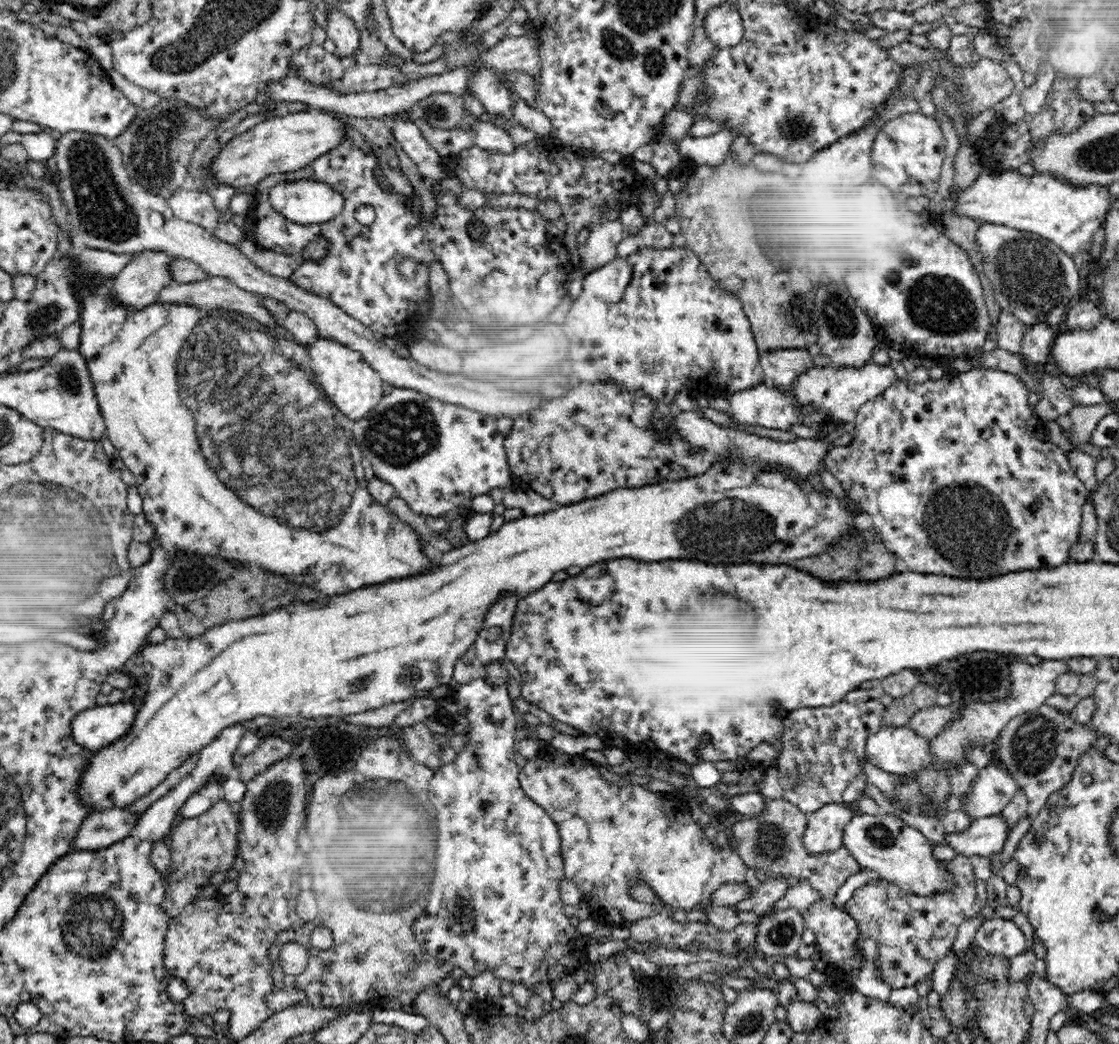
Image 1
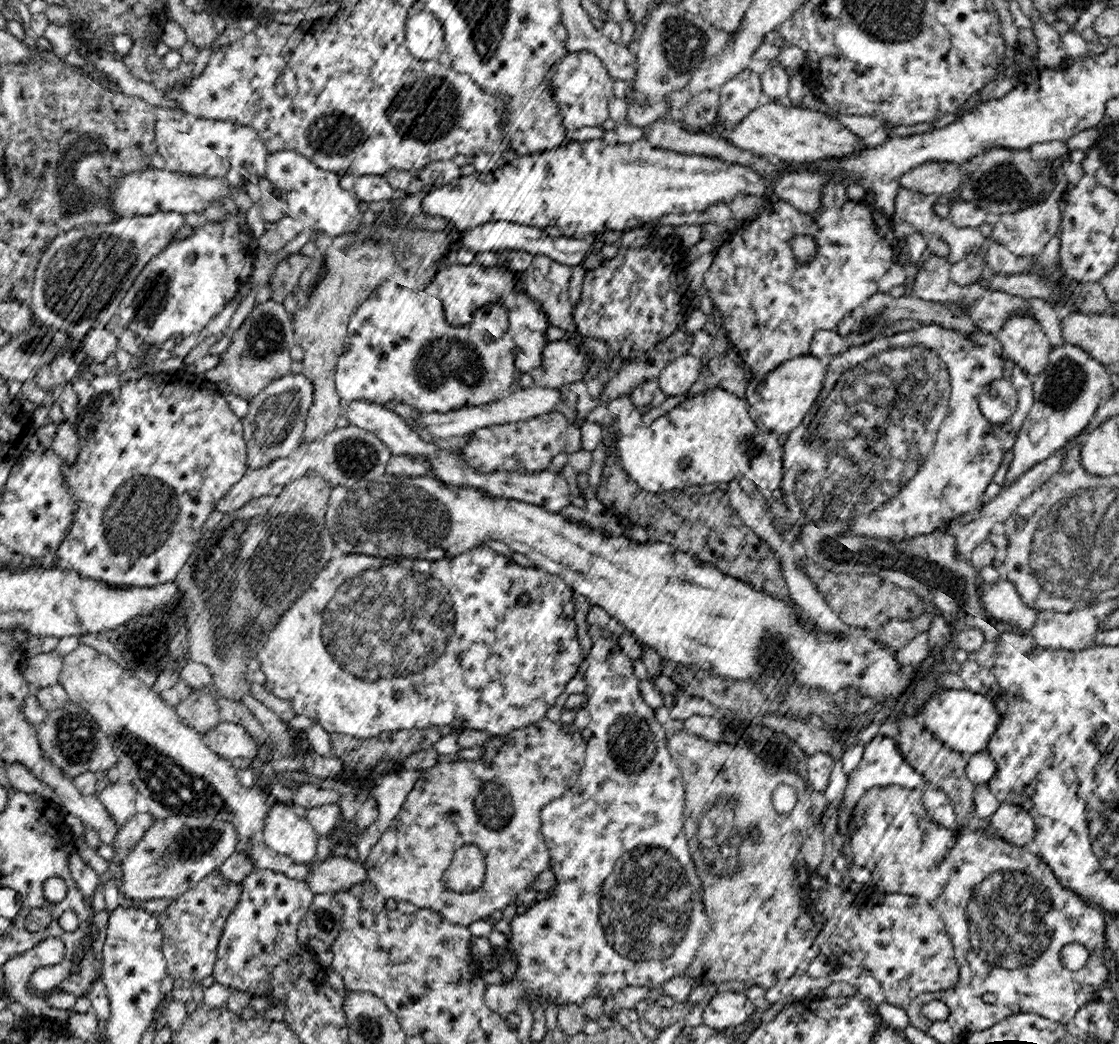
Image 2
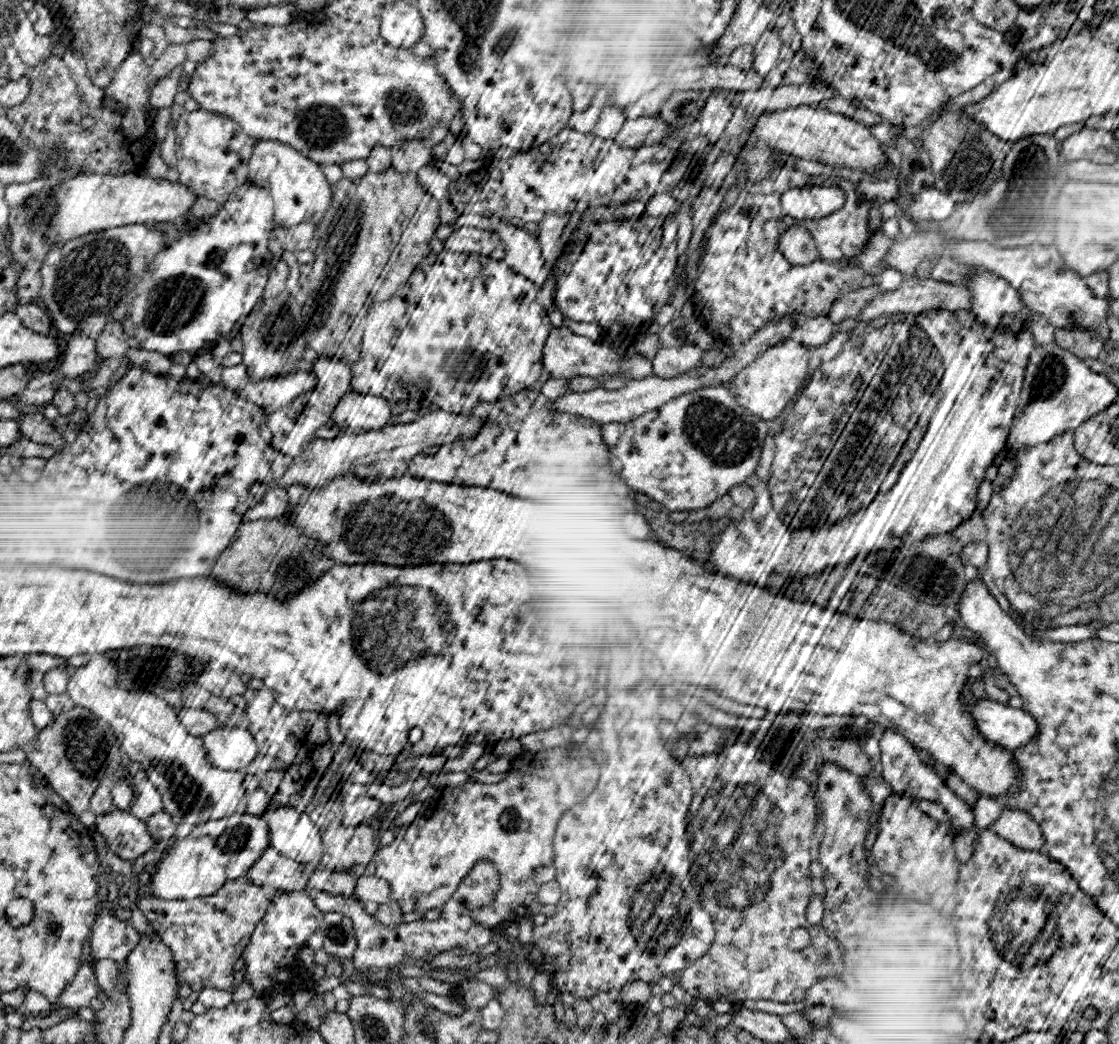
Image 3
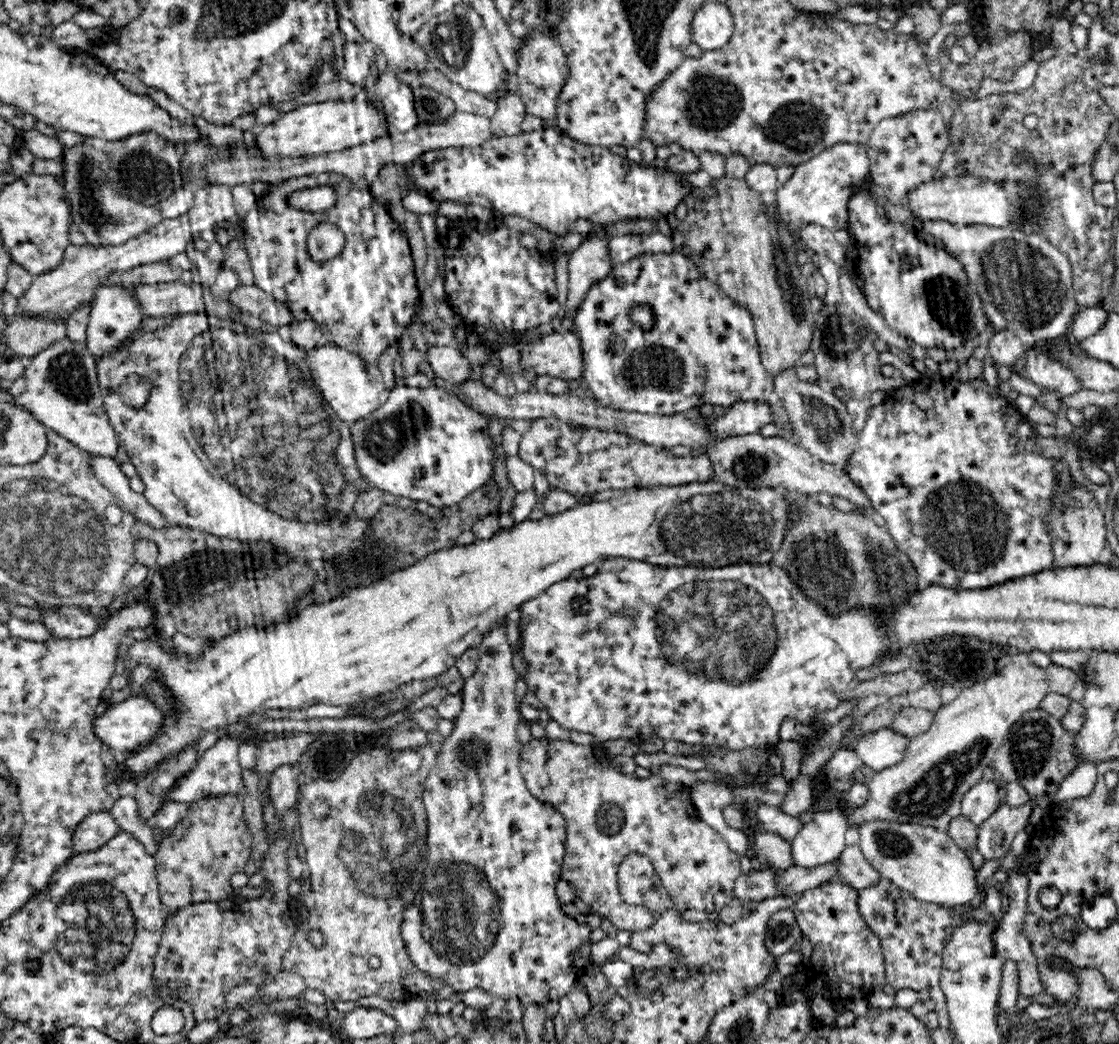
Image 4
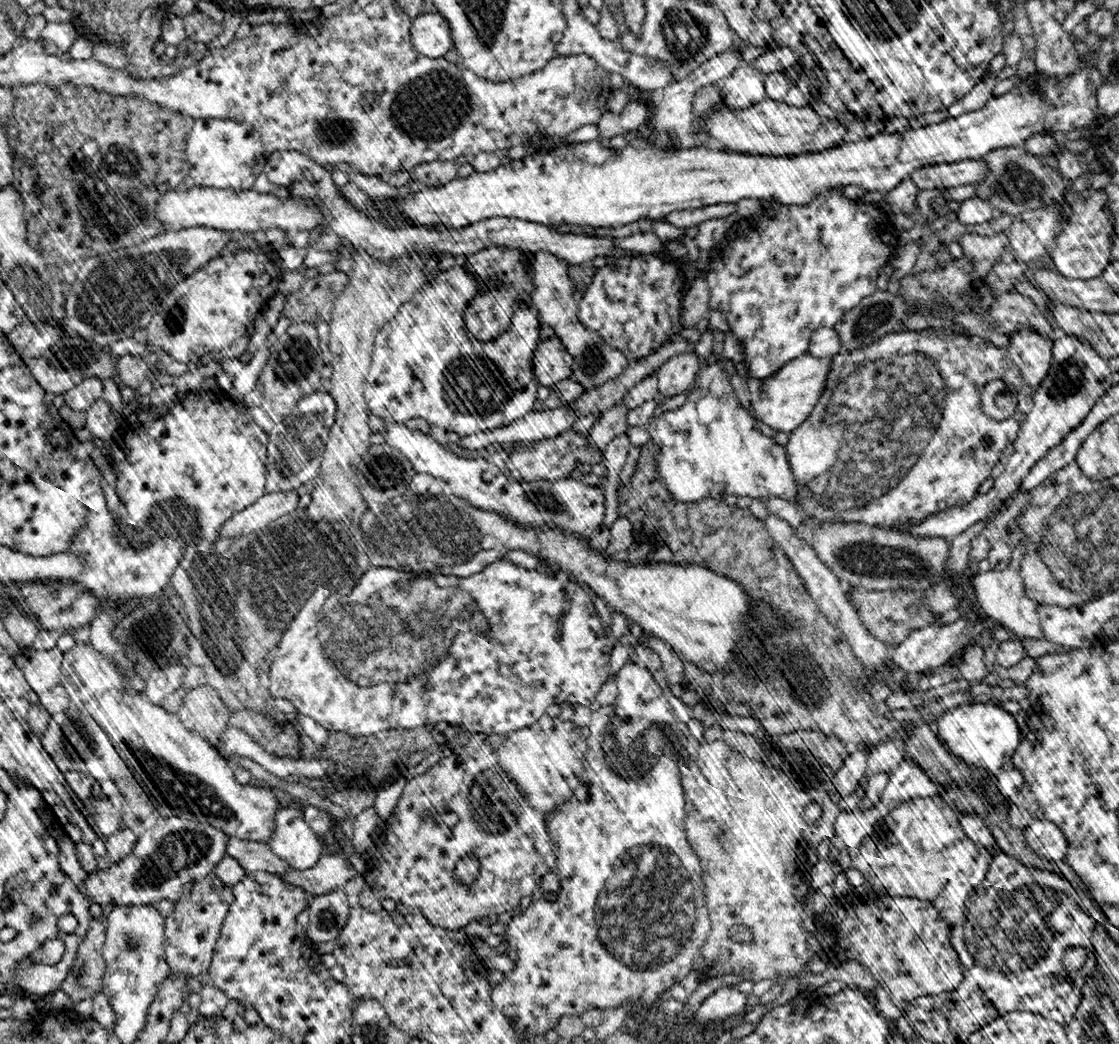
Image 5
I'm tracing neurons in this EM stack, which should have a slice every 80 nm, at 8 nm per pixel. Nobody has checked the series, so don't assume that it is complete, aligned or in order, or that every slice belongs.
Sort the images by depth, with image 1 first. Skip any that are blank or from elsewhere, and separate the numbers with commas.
1, 3, 4, 2, 5

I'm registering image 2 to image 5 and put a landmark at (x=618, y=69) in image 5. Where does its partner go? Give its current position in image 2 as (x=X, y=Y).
(x=617, y=71)

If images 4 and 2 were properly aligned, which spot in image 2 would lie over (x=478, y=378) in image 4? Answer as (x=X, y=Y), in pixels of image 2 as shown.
(x=654, y=387)

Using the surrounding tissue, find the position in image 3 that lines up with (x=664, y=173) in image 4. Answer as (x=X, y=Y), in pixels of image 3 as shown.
(x=454, y=173)

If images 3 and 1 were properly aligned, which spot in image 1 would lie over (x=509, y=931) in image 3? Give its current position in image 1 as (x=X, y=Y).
(x=609, y=931)

